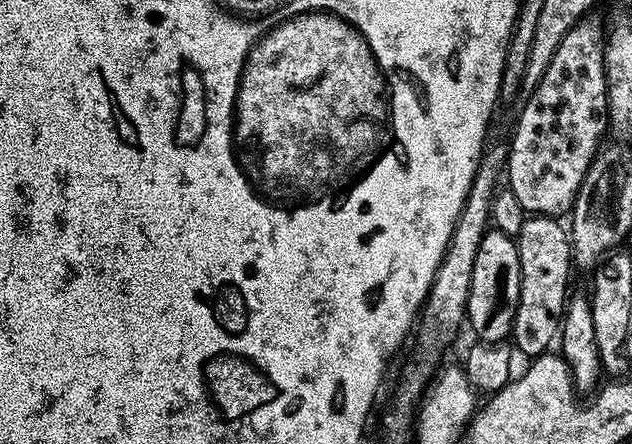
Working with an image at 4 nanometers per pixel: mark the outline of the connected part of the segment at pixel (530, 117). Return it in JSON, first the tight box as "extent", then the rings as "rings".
{"extent":[505,19,607,215],"rings":[[[584,19],[566,33],[531,98],[521,111],[507,151],[505,181],[527,215],[560,215],[570,210],[600,147],[607,112],[603,73],[604,30]]]}

